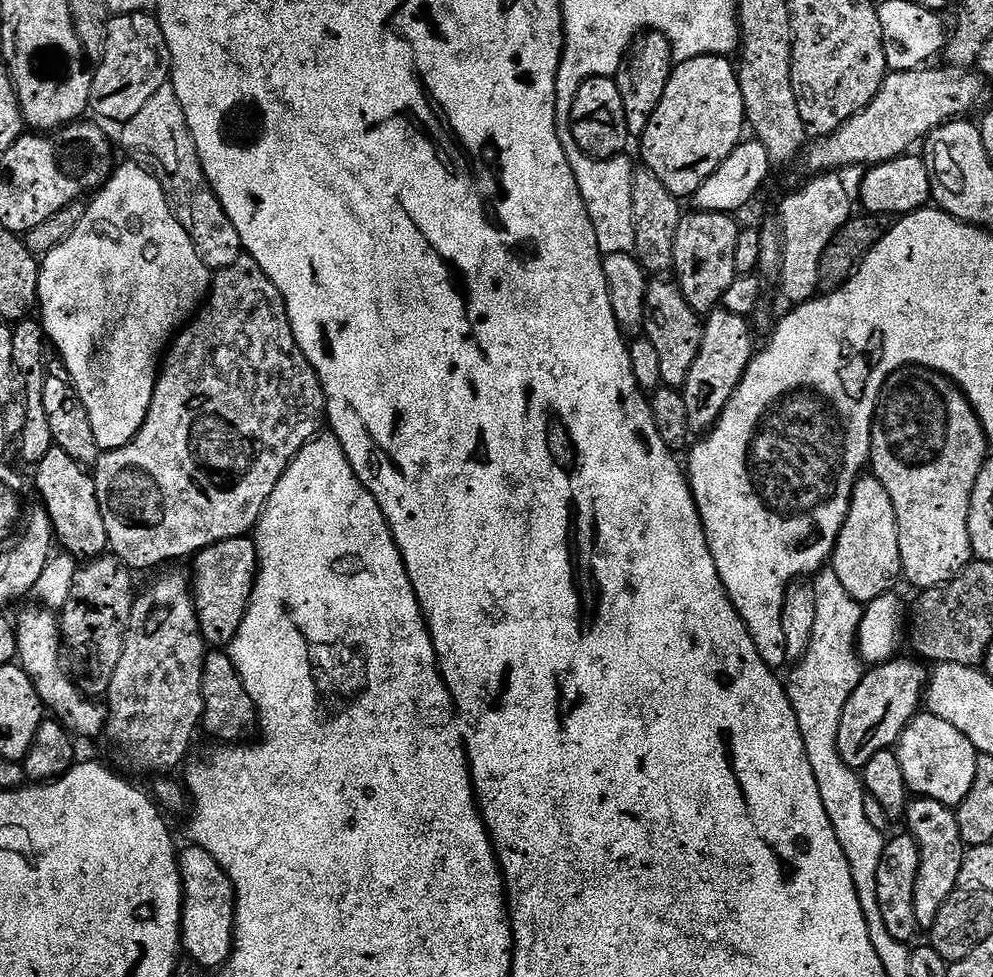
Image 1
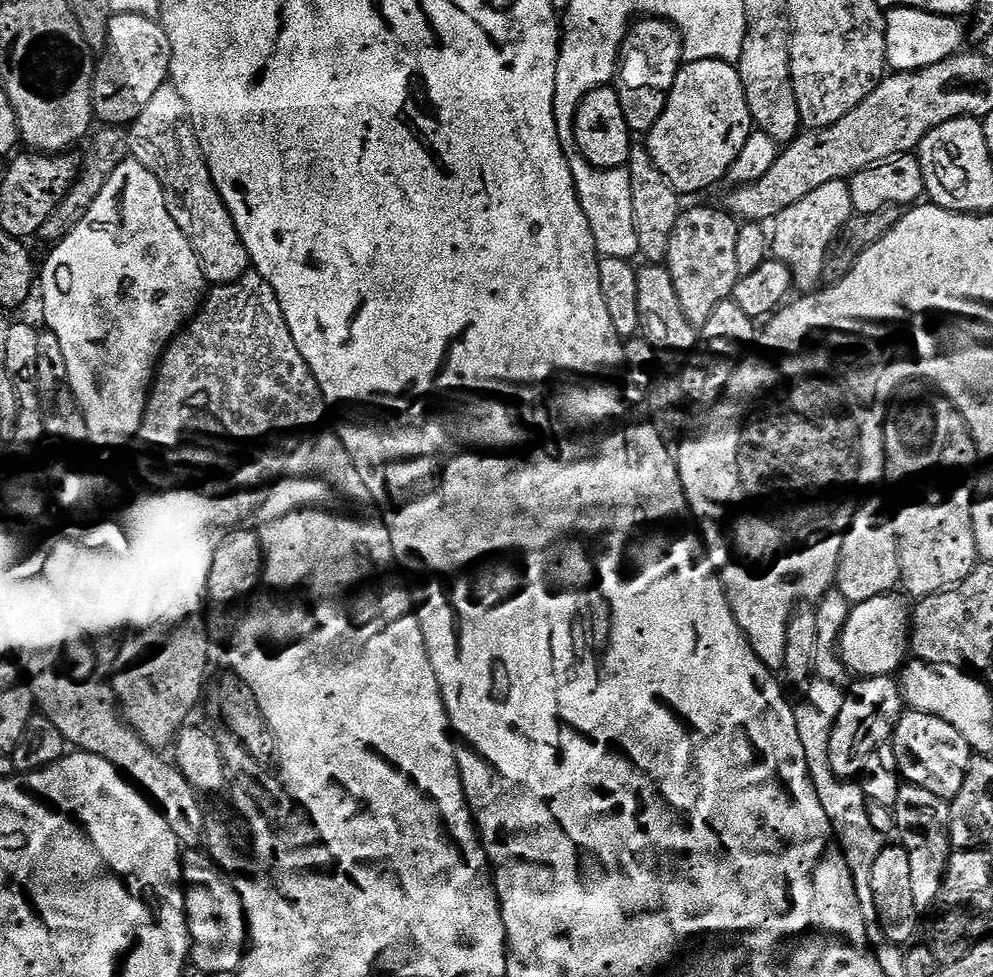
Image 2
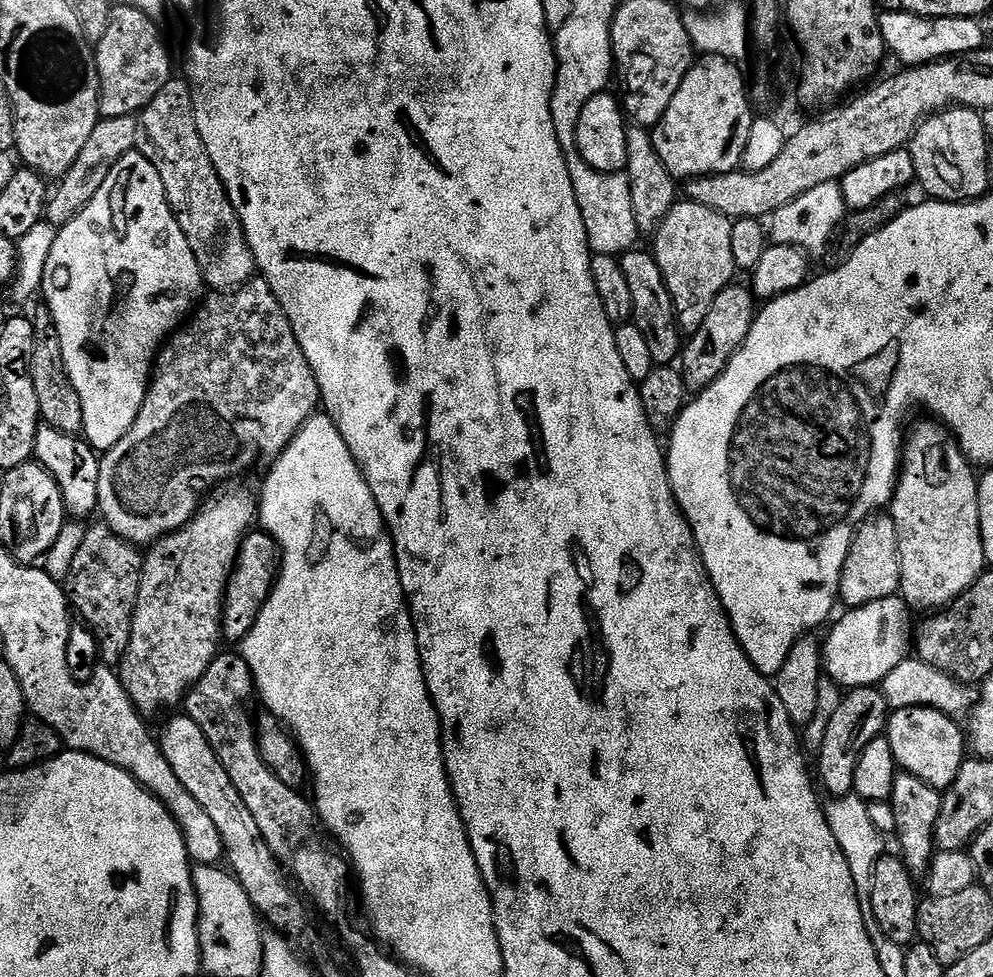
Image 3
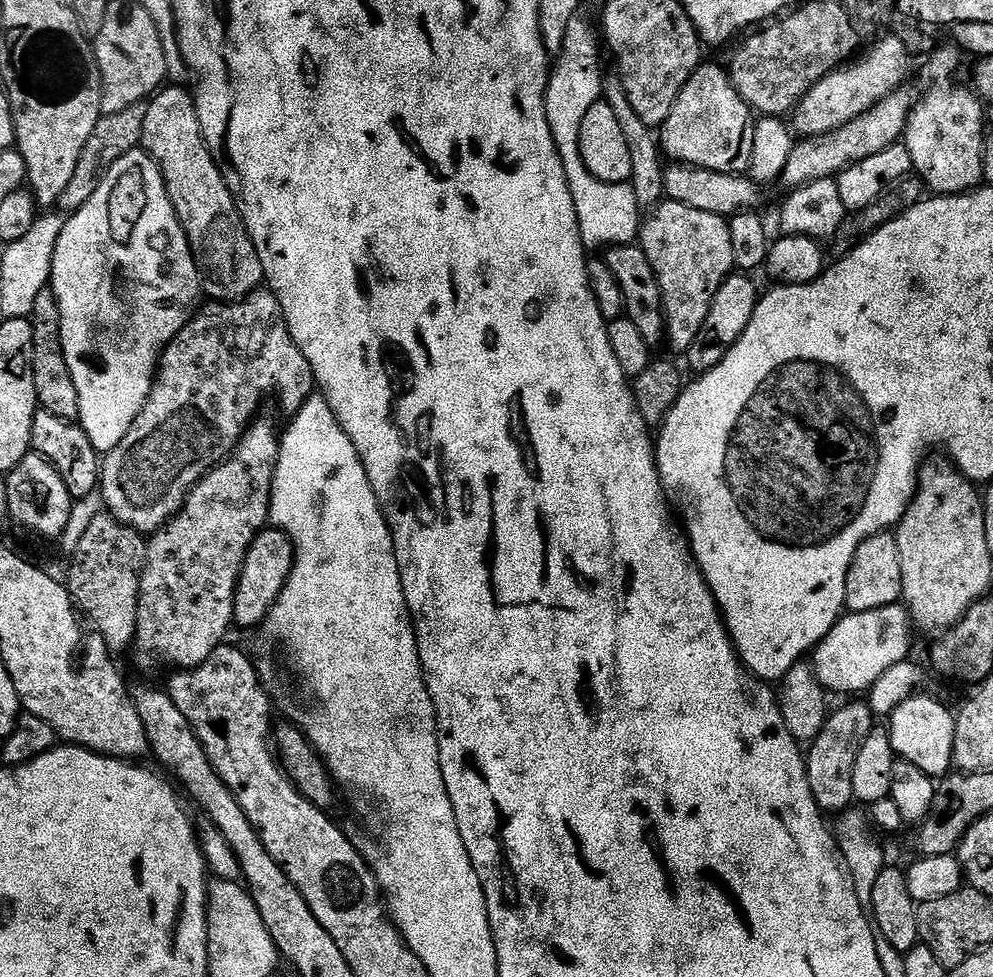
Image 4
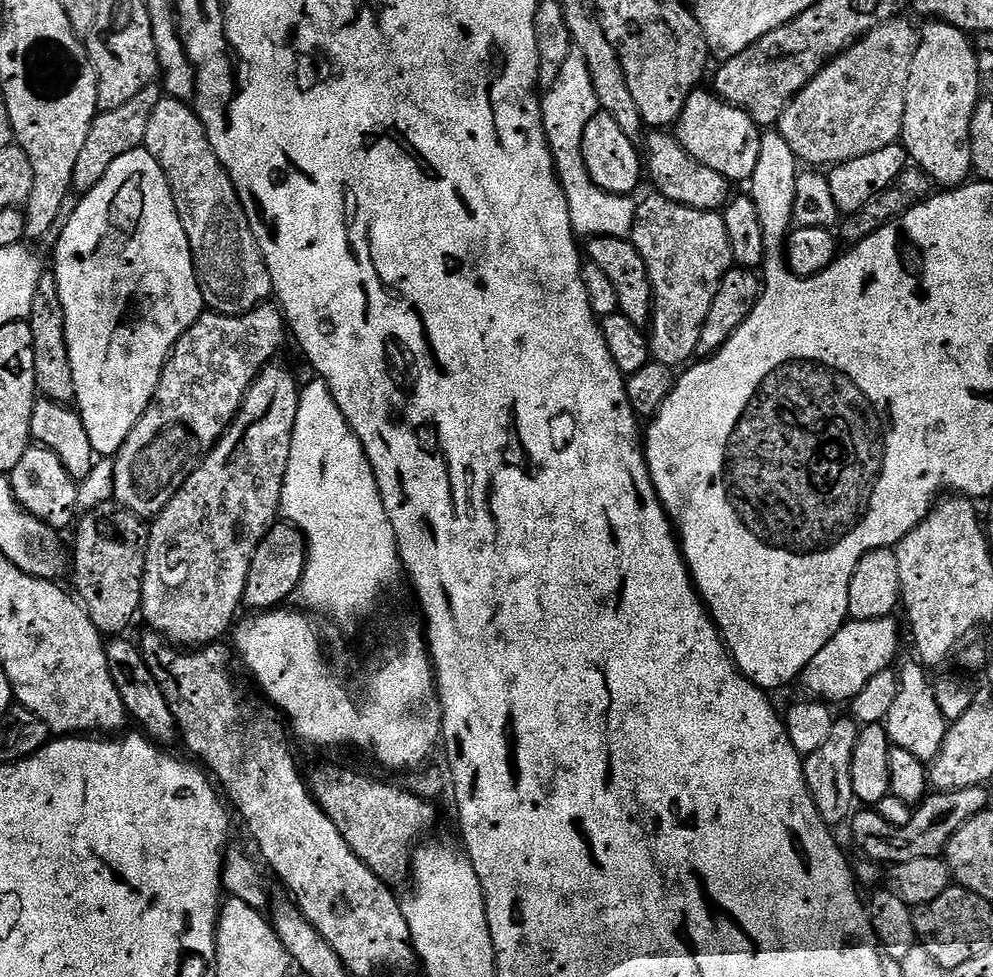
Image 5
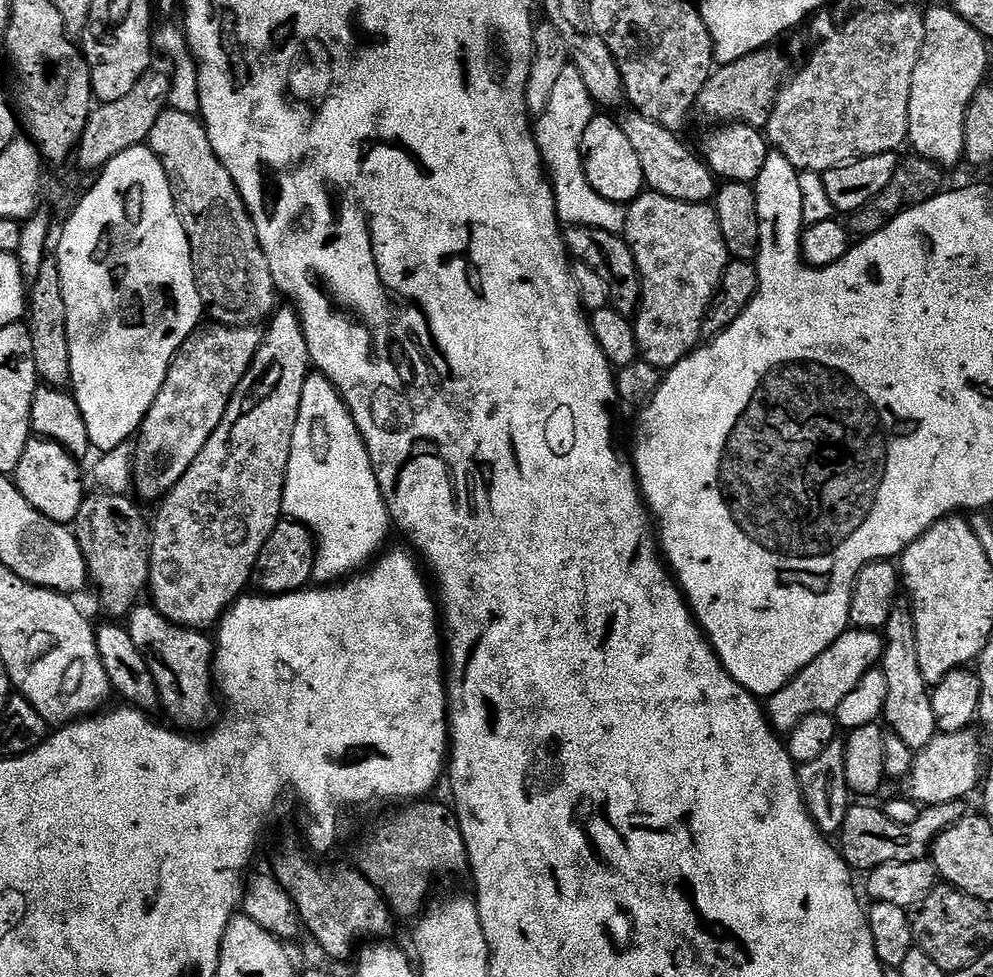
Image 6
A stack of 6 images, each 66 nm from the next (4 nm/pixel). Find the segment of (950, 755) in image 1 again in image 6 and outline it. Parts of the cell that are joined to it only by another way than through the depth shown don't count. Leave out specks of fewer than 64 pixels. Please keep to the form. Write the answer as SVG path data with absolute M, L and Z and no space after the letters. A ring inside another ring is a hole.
M898 602L894 610L890 610L890 618L882 630L882 635L884 637L882 671L886 674L888 687L882 720L890 729L891 735L902 738L902 742L906 742L906 746L910 746L913 750L919 750L934 739L938 734L938 729L931 705L930 686L922 678L922 670L918 666L918 642L914 634L914 614L907 603Z

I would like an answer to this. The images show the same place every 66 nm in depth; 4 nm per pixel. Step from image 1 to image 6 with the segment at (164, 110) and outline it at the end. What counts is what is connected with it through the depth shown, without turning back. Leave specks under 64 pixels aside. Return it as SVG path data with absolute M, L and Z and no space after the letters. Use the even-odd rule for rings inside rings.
M165 110L158 122L154 122L154 130L150 130L146 144L158 162L162 162L162 170L166 170L166 178L172 187L176 209L190 242L196 285L205 313L209 317L212 315L211 319L215 323L227 324L230 328L247 328L267 321L273 315L272 307L278 301L276 283L270 274L270 262L266 262L254 222L242 202L242 194L238 194L238 186L234 186L234 178L230 178L226 166L222 166L218 154L214 154L214 146L210 146L203 120Z

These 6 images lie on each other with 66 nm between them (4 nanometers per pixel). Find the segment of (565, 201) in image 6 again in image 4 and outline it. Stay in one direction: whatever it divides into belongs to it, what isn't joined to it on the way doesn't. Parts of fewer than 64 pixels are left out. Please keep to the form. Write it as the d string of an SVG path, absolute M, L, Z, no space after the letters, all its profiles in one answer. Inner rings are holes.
M583 18L572 20L570 30L566 30L566 42L551 65L548 89L544 95L546 122L550 124L550 134L562 160L562 170L566 172L570 198L574 200L574 210L578 214L580 237L588 250L607 250L615 244L631 244L639 237L642 223L642 209L631 183L602 182L594 178L594 174L586 170L586 162L582 162L582 121L590 106L601 103L605 81L600 76L600 48L602 52L602 40L597 29L595 32Z

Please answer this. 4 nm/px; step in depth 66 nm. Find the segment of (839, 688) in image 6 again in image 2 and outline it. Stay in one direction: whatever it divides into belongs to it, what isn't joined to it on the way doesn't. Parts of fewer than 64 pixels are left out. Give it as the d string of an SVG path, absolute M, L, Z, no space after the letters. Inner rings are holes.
M889 594L870 598L870 602L857 604L849 611L838 651L841 662L853 677L892 676L901 671L910 652L910 604L908 608L907 602L903 595Z

